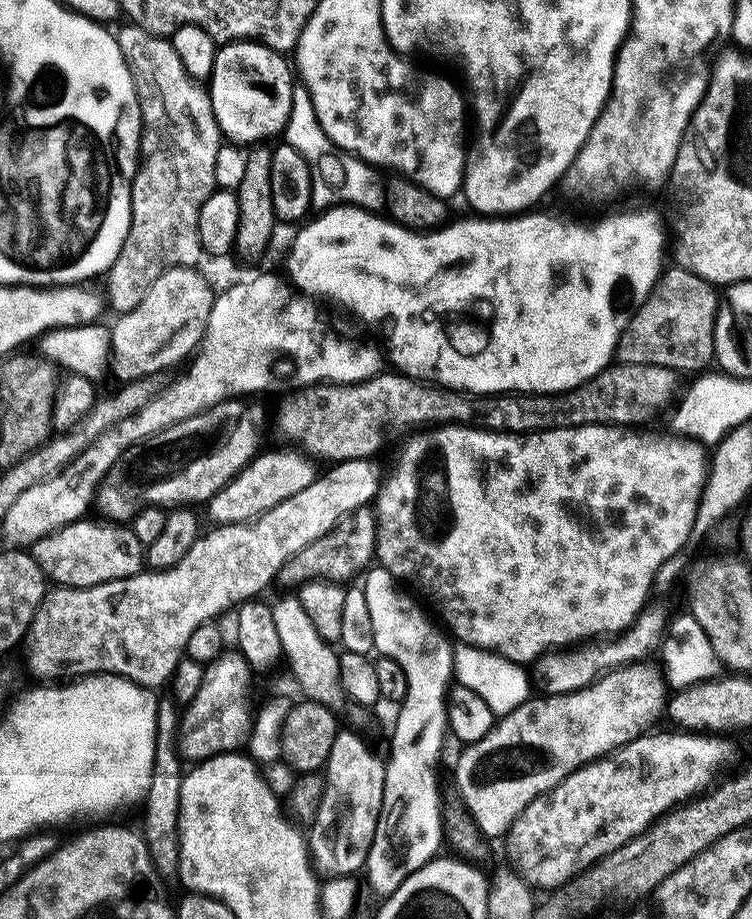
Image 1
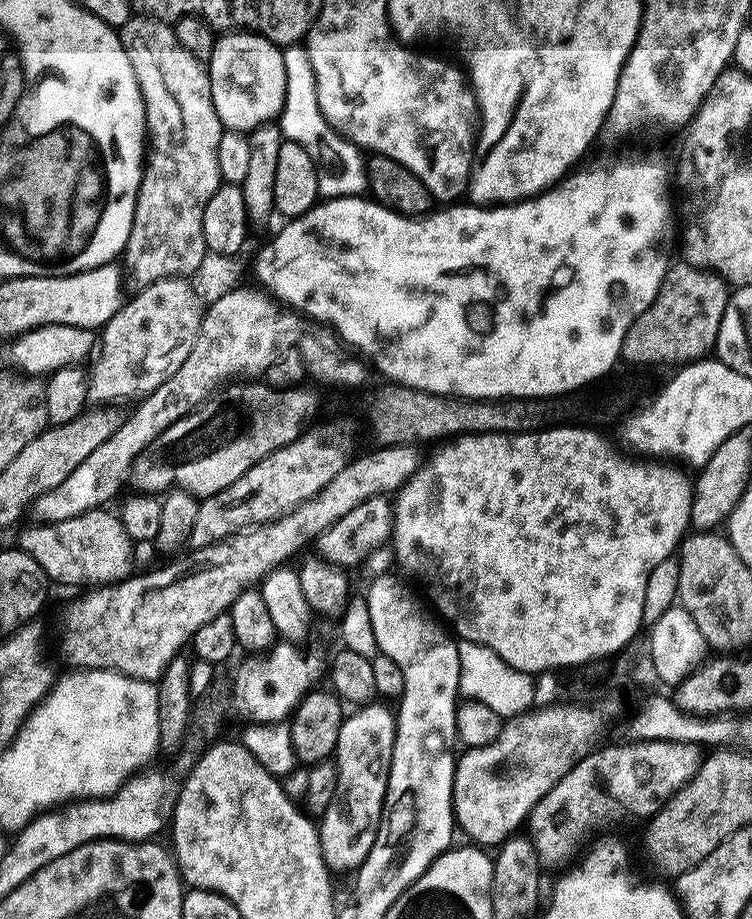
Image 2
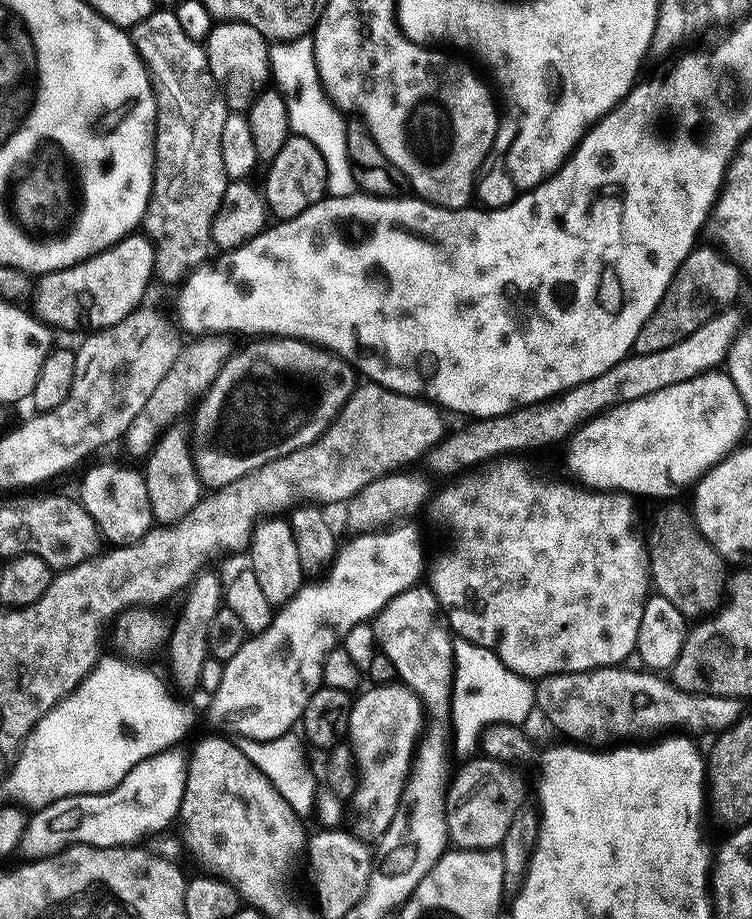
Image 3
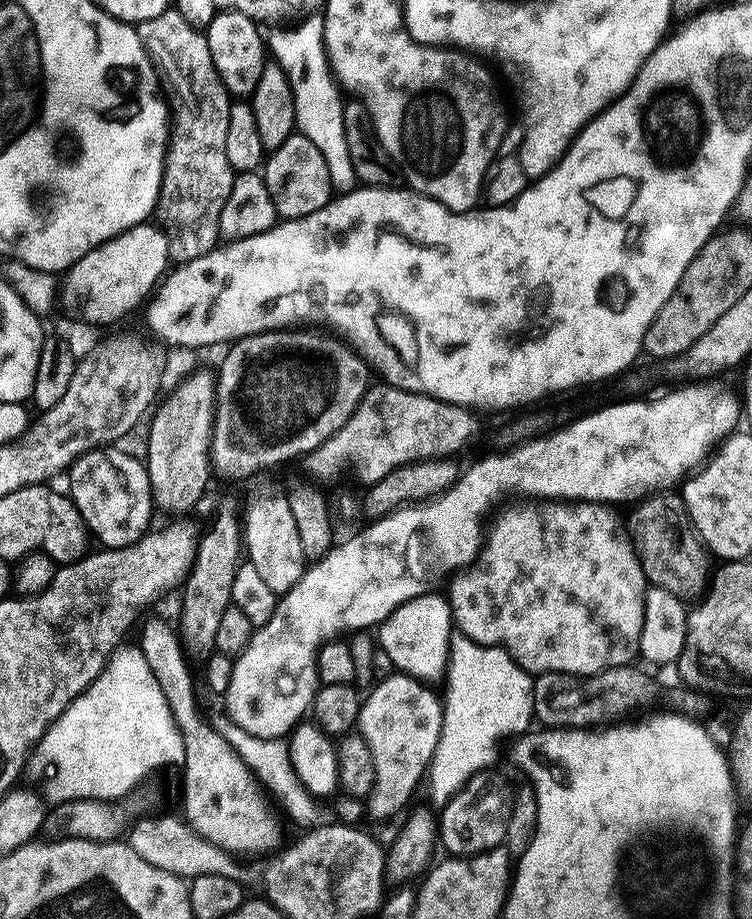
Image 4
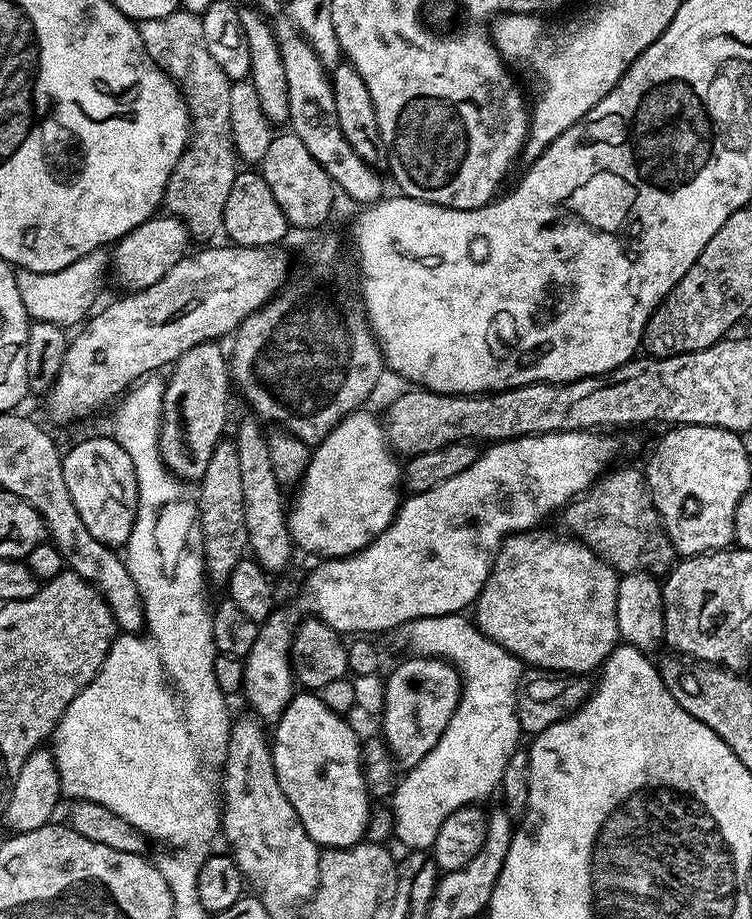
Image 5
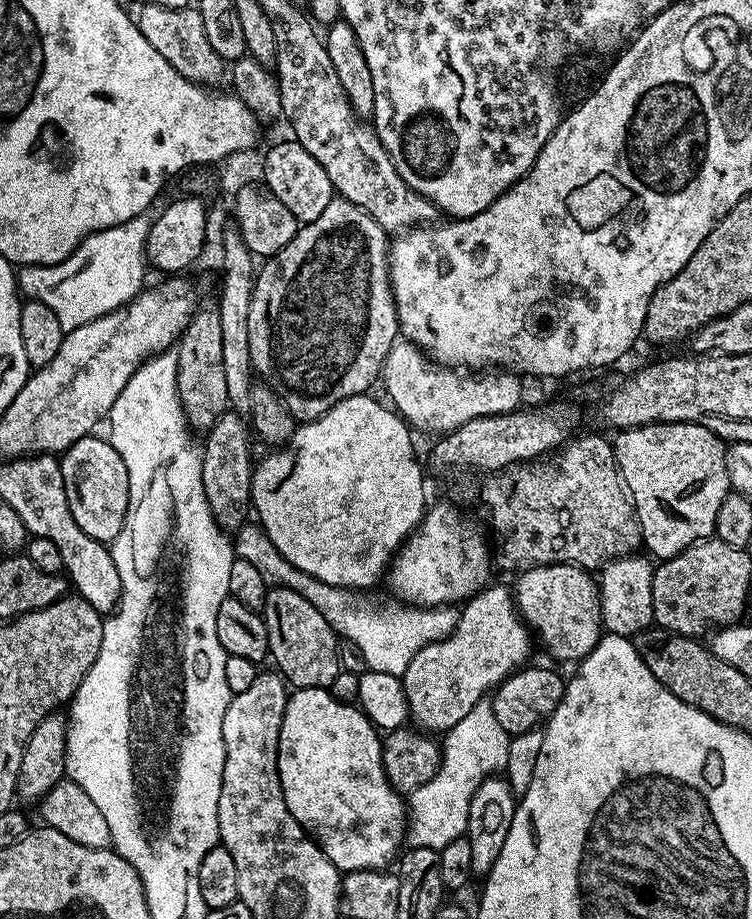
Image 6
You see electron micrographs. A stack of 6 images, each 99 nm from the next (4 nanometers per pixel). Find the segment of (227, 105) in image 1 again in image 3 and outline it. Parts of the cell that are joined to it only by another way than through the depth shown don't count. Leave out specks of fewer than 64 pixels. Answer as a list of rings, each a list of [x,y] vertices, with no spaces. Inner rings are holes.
[[[220,22],[213,27],[206,41],[208,65],[231,111],[247,113],[261,92],[269,87],[272,74],[269,47],[269,41],[249,24]]]

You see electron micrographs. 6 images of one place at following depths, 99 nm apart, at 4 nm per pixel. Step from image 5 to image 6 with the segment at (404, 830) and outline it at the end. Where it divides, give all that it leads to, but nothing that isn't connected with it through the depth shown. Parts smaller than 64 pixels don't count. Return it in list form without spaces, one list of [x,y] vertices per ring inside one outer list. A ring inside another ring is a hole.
[[[246,522],[242,527],[235,529],[234,556],[235,559],[252,563],[261,572],[262,578],[269,586],[289,588],[294,590],[294,594],[302,594],[302,598],[306,598],[306,602],[310,602],[310,606],[314,606],[318,610],[318,614],[322,614],[322,618],[326,618],[326,622],[330,622],[330,626],[336,631],[337,637],[355,642],[358,650],[362,650],[364,666],[369,672],[394,674],[403,677],[414,654],[418,650],[424,649],[428,644],[432,644],[435,640],[442,640],[445,636],[449,636],[456,629],[456,623],[460,617],[459,611],[452,606],[441,606],[439,608],[418,608],[415,606],[404,606],[400,607],[401,609],[379,608],[378,605],[371,604],[364,597],[367,595],[357,594],[351,588],[330,586],[330,582],[322,582],[322,578],[314,578],[314,574],[306,574],[306,570],[298,570],[298,566],[286,562],[286,558],[282,558],[282,554],[278,554],[274,542],[270,542],[266,530],[256,522]],[[488,702],[476,704],[458,726],[448,729],[442,740],[440,769],[406,800],[406,840],[411,847],[439,850],[467,833],[470,798],[474,798],[474,790],[484,777],[499,773],[506,766],[509,739]]]

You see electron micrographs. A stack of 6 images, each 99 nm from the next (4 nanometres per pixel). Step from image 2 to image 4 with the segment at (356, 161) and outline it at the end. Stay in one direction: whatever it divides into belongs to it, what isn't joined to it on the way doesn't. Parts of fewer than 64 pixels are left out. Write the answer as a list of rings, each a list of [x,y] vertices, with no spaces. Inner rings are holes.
[[[309,14],[297,19],[291,26],[276,26],[270,32],[266,36],[266,48],[271,59],[282,66],[290,82],[299,135],[310,138],[310,142],[318,146],[322,158],[326,158],[333,189],[355,189],[358,181],[350,162],[350,150],[346,150],[346,129],[342,127],[345,97],[328,62],[323,15]]]

